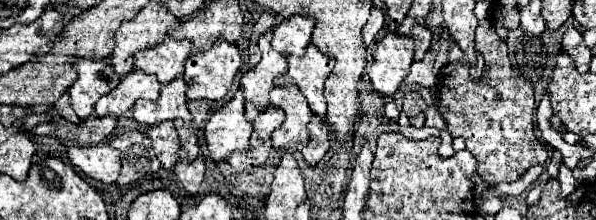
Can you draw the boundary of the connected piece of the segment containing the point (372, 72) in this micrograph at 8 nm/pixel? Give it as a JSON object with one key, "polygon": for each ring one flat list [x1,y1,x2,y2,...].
{"polygon":[[393,32,385,34,385,38,377,44,375,62,369,68,369,78,373,88,383,96,393,96,403,82,403,78,409,74,409,66,413,64,413,40,409,36,397,36]]}

